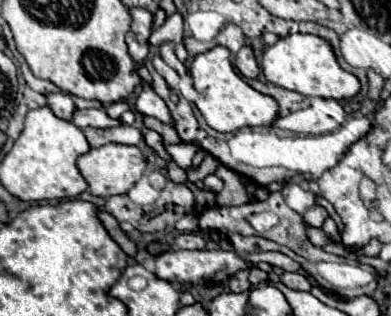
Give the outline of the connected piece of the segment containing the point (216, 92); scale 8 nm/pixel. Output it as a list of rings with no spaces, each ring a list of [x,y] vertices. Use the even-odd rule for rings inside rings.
[[[221,45],[195,55],[191,63],[191,77],[193,77],[193,87],[199,93],[195,101],[197,109],[205,117],[207,125],[221,133],[229,133],[229,131],[237,131],[241,127],[253,127],[253,125],[271,125],[277,119],[275,99],[249,87],[235,73],[229,57],[231,53],[227,51],[227,47],[221,47]]]

